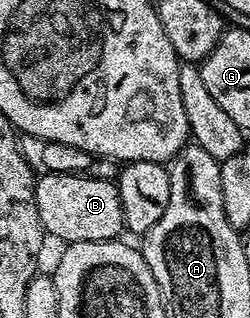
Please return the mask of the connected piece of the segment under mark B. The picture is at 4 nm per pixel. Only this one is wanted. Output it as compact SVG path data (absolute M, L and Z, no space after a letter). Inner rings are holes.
M41 174L36 181L36 204L38 217L45 232L56 239L64 239L65 244L82 241L115 240L119 231L125 230L123 205L117 184L111 179L91 179L85 175L49 175Z

